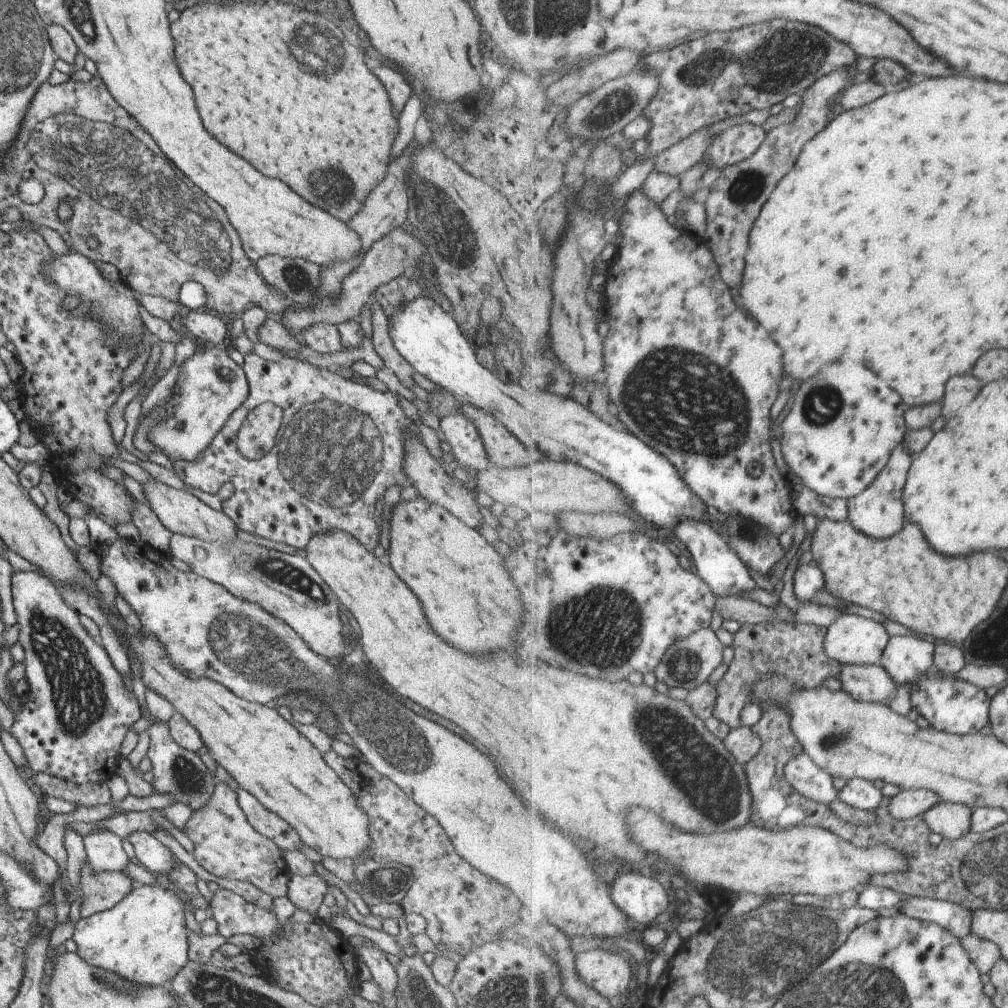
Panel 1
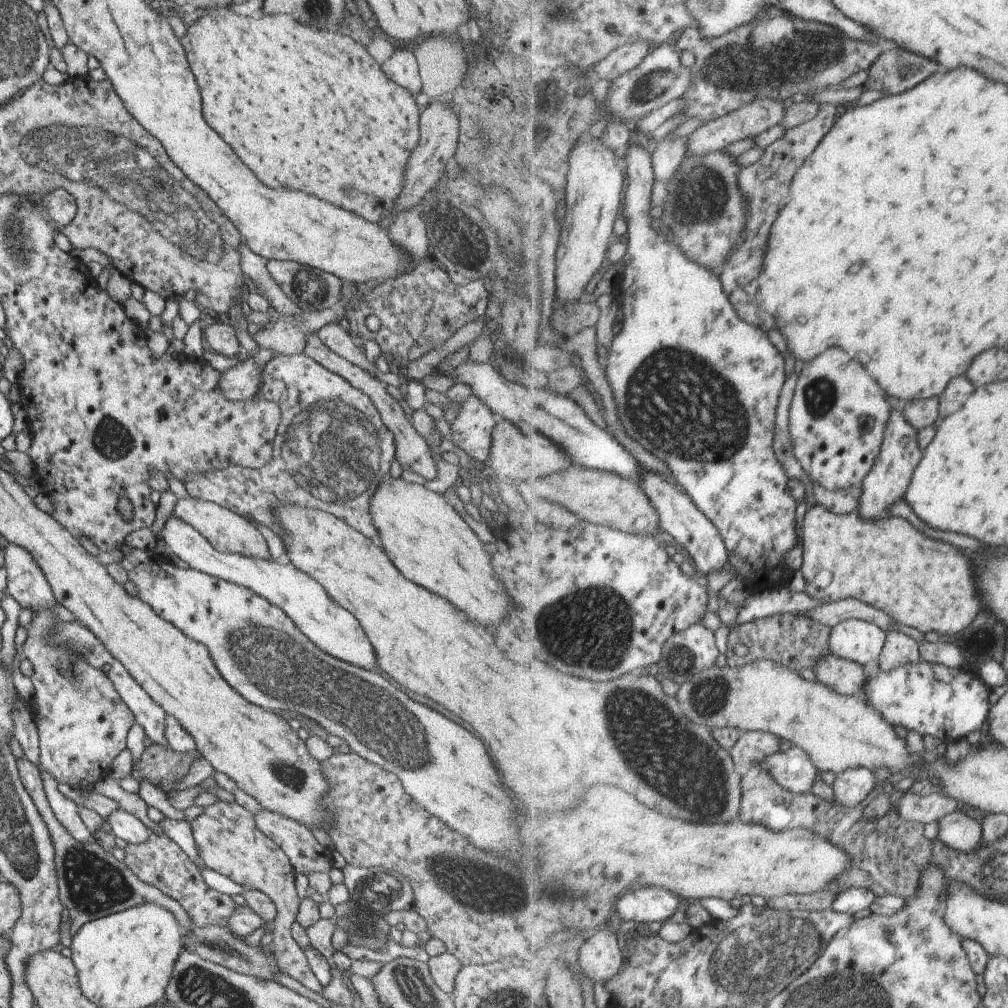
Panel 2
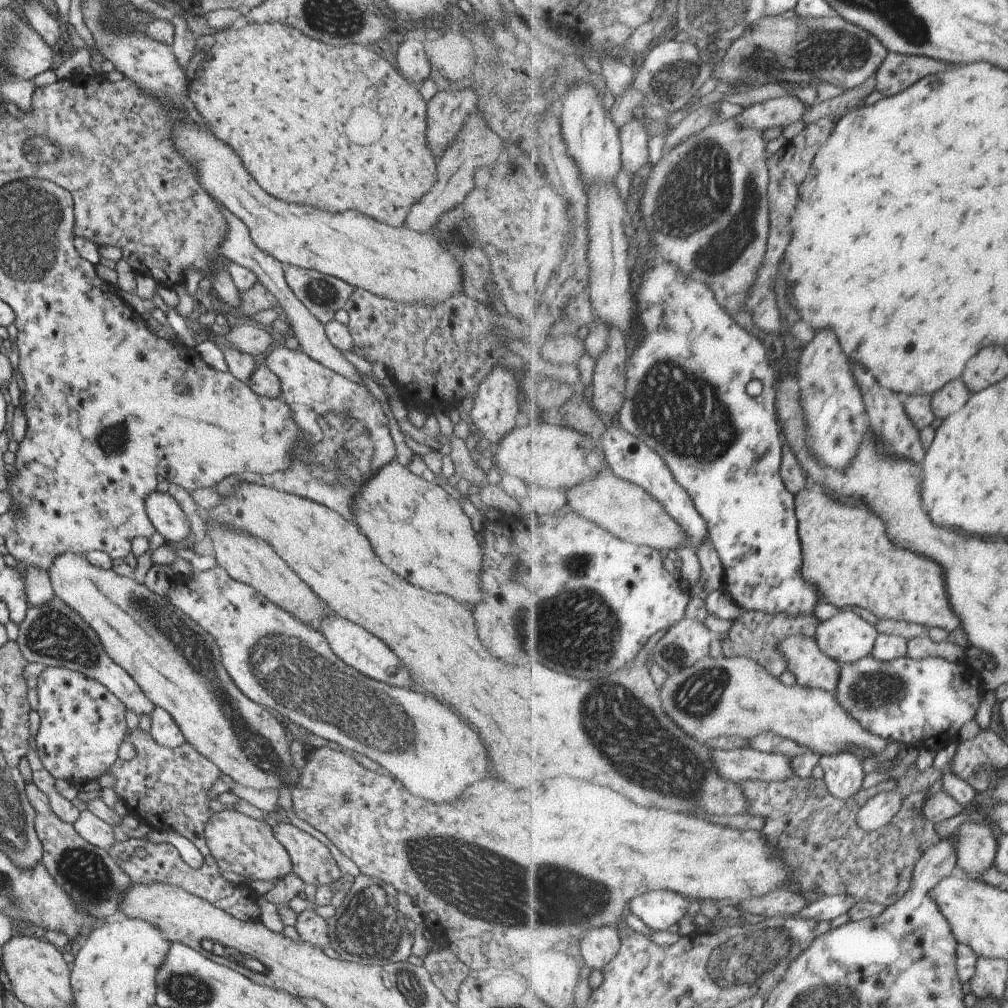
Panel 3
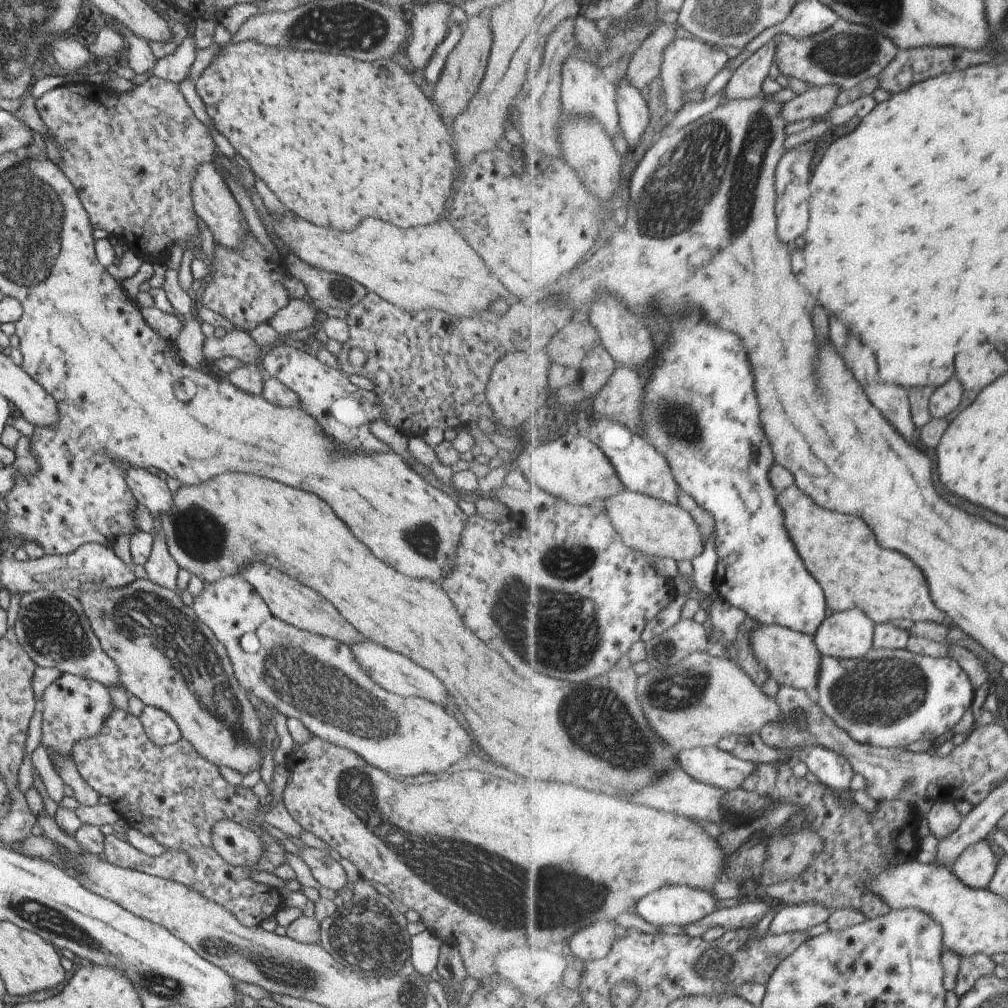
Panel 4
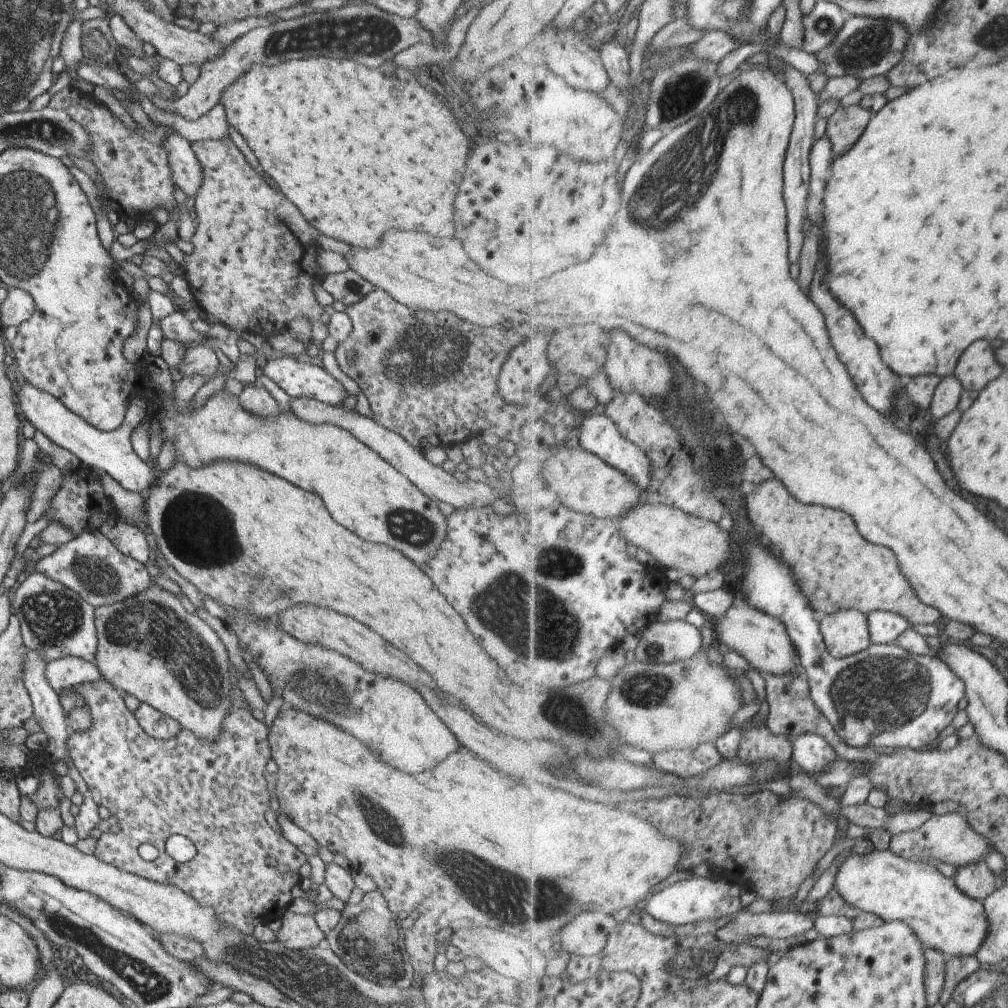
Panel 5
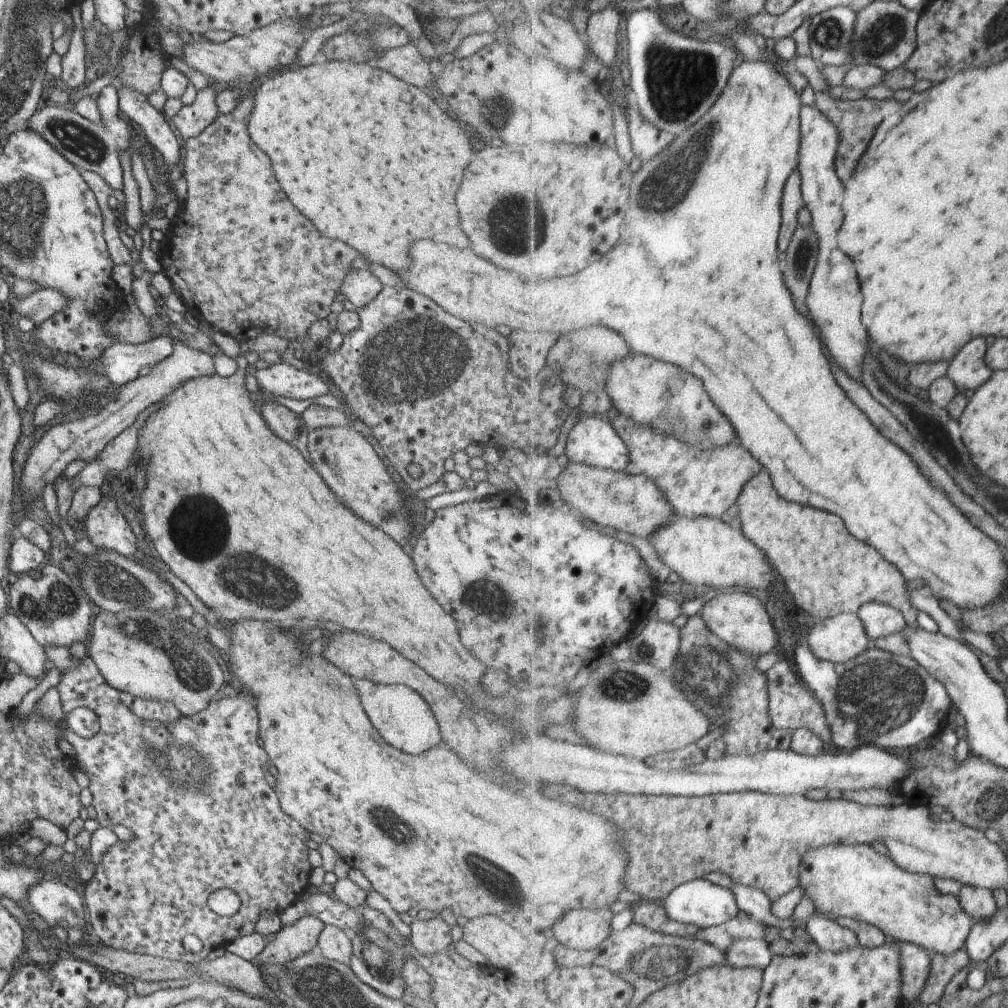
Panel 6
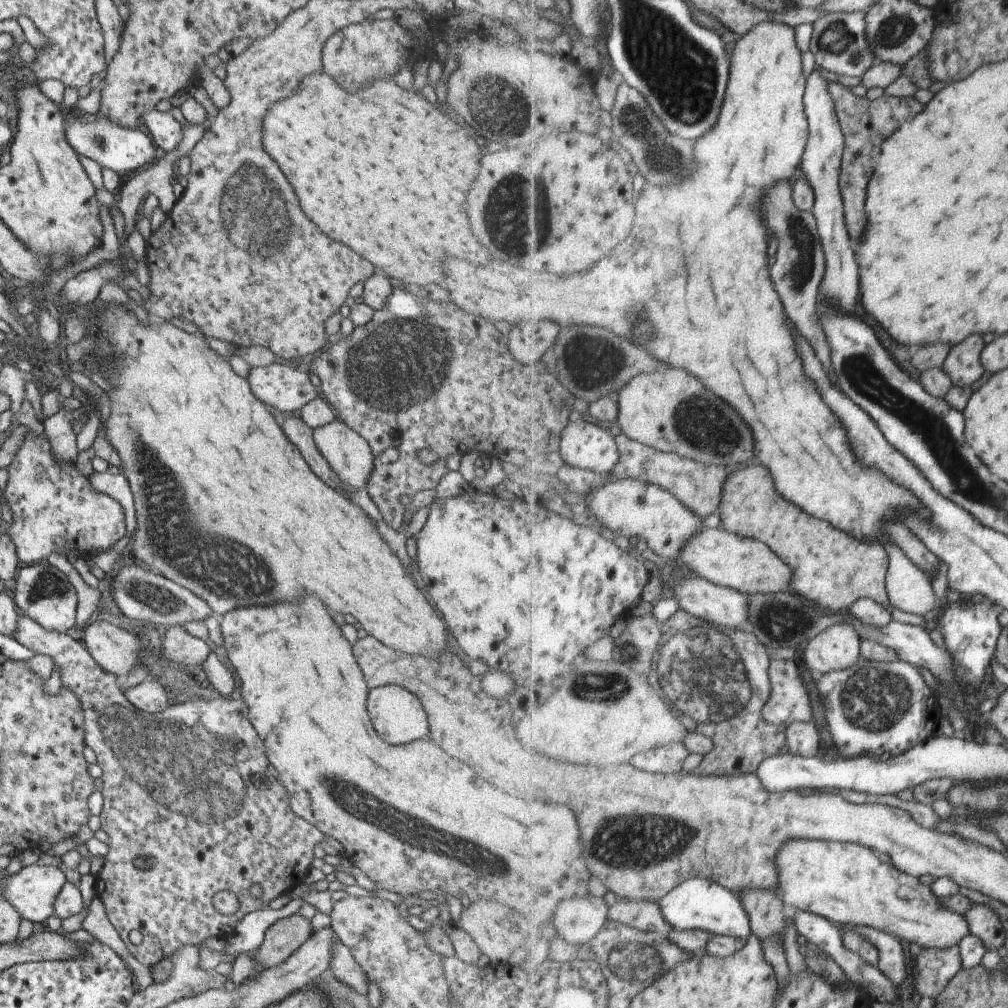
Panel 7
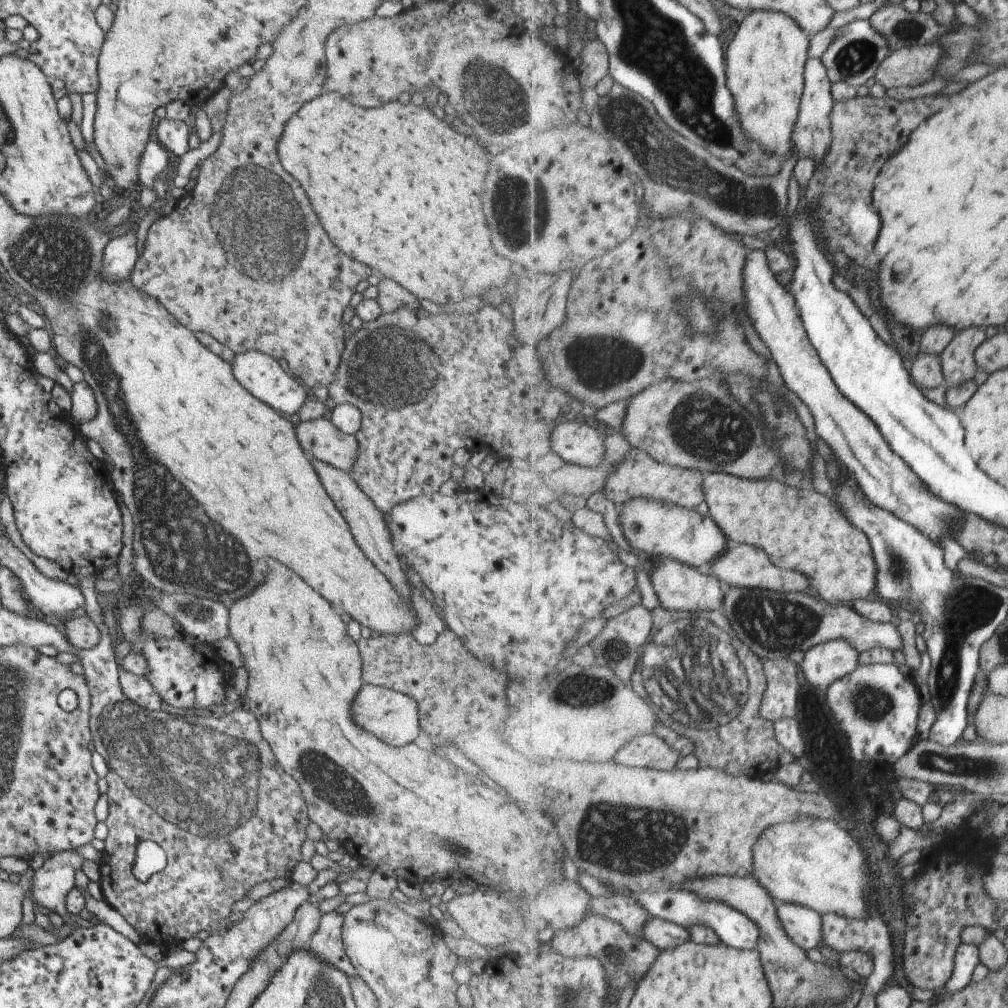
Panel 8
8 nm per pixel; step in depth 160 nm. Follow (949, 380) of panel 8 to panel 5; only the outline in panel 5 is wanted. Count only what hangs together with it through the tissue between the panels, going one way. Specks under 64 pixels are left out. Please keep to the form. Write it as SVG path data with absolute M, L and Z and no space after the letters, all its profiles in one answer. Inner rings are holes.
M987 340L971 344L967 354L959 359L955 370L955 376L965 384L967 390L977 390L979 393L1001 374L1003 366L999 366L995 350Z

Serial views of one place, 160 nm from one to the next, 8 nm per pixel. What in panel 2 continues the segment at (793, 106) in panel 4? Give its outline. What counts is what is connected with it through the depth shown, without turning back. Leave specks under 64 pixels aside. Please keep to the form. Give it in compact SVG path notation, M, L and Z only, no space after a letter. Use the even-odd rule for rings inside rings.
M761 98L740 107L739 110L732 111L731 114L724 115L723 118L709 120L706 125L697 128L687 138L687 156L689 158L705 156L711 152L723 151L723 148L731 146L733 142L745 140L745 138L756 138L759 134L781 125L781 122L785 120L786 110L783 102L777 102L773 98Z

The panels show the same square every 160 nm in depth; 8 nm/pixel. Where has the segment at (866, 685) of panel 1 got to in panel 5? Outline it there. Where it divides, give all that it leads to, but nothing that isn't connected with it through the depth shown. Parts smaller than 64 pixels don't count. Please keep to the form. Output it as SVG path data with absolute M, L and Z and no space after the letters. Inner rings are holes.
M735 603L725 614L714 622L716 635L731 650L744 657L760 674L782 675L793 668L793 652L798 656L797 647L790 637L782 619L774 617L753 605Z

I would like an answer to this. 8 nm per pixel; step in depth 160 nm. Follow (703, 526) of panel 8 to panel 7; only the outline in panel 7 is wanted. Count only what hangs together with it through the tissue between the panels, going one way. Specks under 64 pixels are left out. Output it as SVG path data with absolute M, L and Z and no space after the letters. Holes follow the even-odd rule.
M641 479L609 480L606 485L585 496L587 509L608 527L614 535L645 538L647 547L664 560L680 563L682 550L704 524L674 495L663 487Z

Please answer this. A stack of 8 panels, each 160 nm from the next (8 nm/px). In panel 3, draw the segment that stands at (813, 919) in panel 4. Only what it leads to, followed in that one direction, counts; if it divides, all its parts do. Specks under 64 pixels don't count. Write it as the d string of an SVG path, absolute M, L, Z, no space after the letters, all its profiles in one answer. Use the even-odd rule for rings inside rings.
M840 894L837 896L823 896L821 900L811 902L809 906L805 906L799 914L799 918L815 918L815 920L833 920L837 916L843 916L851 912L851 908L857 904L858 899L851 895Z

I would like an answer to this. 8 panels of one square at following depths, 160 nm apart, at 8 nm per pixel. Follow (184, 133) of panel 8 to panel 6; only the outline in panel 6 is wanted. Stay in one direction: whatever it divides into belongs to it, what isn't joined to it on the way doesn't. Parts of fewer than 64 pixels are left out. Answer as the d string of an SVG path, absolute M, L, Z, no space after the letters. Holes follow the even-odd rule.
M117 86L116 93L119 110L143 130L143 136L161 154L162 167L169 170L173 164L181 162L183 149L161 111L151 107L146 96L138 92Z

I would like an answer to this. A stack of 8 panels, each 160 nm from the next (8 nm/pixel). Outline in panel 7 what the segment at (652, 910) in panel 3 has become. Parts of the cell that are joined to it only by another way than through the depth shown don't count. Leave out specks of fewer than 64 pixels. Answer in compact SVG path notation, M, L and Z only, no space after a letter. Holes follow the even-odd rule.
M703 877L689 879L676 886L659 902L665 920L680 931L706 930L714 935L725 935L747 942L753 934L750 915L734 891Z

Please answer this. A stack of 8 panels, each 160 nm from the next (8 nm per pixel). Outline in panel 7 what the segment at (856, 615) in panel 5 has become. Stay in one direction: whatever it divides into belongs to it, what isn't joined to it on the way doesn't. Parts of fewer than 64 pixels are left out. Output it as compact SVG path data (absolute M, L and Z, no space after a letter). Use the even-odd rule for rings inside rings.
M837 623L803 648L804 662L814 678L854 667L862 656L862 638L852 623Z

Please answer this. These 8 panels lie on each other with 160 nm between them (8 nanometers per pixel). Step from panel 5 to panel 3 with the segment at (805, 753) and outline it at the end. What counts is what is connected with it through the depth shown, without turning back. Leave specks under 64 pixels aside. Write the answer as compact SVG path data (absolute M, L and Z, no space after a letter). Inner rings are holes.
M854 753L829 754L822 756L820 766L824 769L824 782L833 796L841 800L853 798L859 790L863 790L865 768L863 759Z

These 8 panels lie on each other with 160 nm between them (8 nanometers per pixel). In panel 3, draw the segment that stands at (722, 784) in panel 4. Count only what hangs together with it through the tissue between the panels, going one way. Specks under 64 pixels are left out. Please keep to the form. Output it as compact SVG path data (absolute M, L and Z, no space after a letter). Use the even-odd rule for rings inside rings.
M755 749L714 750L719 774L742 785L754 779L785 782L795 776L794 757L784 753L763 753Z

